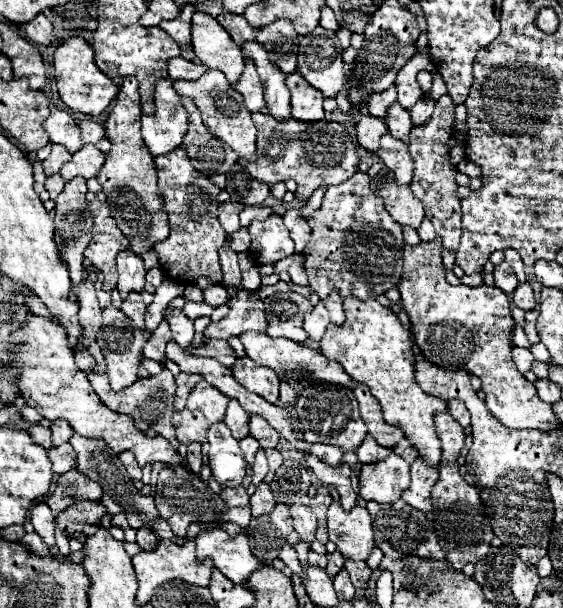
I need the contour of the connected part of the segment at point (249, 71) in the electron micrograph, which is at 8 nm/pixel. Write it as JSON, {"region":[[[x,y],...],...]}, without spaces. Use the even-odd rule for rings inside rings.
{"region":[[[252,60],[246,62],[246,68],[240,76],[240,80],[236,84],[232,84],[234,88],[238,86],[238,92],[244,96],[244,102],[246,102],[246,108],[250,112],[260,112],[262,108],[266,108],[266,102],[264,102],[264,88],[262,88],[262,82],[260,82],[260,76],[256,72],[256,66],[252,64]]]}

